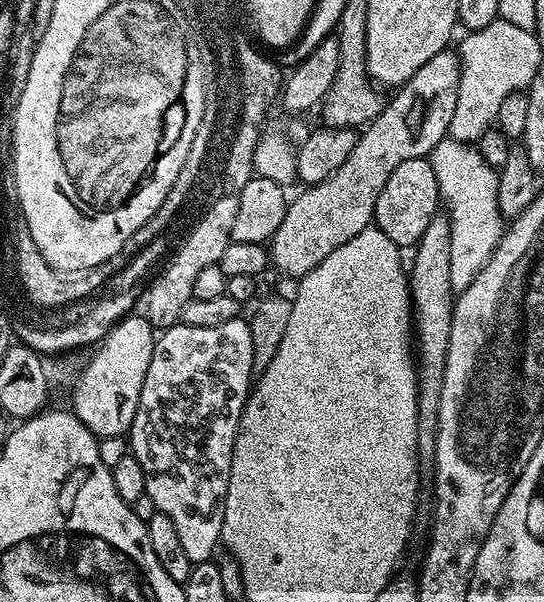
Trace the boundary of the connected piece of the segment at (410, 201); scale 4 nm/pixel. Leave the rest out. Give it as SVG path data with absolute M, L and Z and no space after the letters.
M428 157L416 158L415 160L403 160L387 184L383 184L383 192L379 192L379 200L375 200L375 212L373 222L398 248L416 247L427 224L439 213L441 193L439 184L435 180L435 168L431 168Z

